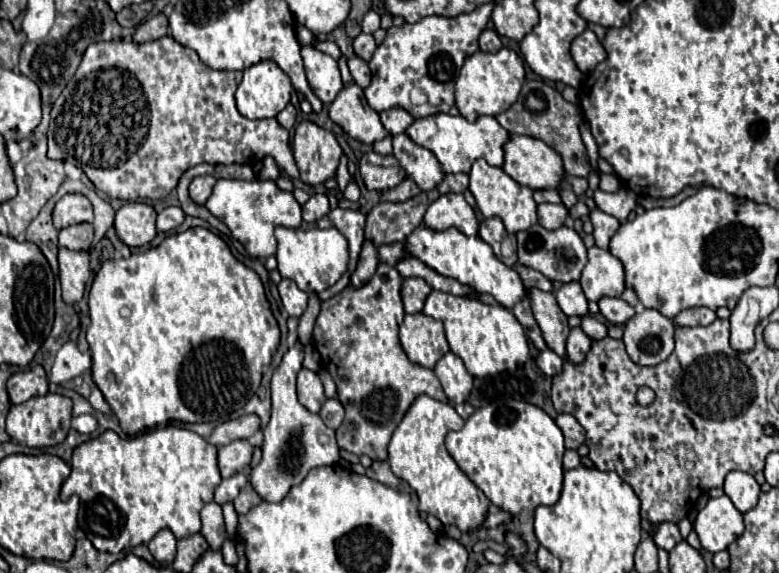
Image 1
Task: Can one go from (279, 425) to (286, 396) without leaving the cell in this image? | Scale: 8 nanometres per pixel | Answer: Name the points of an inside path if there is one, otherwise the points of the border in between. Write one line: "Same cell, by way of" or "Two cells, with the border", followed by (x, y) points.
Same cell, by way of (286, 411)

